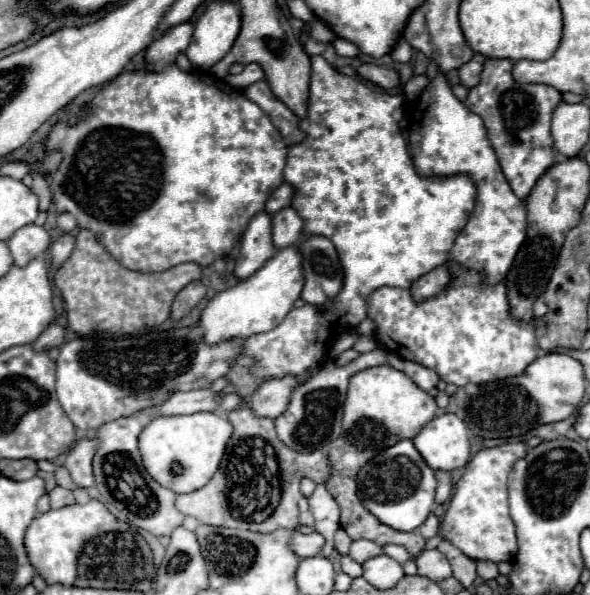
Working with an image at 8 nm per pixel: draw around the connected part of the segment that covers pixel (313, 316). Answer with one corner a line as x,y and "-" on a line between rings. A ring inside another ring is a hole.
324,57
310,59
312,81
308,115
300,123
306,139
290,147
284,179
296,191
292,207
304,221
304,233
324,235
334,243
344,269
344,285
330,303
306,303
300,309
292,309
276,329
246,339
244,355
254,359
250,373
256,379
280,379
292,375
298,383
304,383
324,361
324,347
332,339
332,331
336,329
336,333
340,333
350,327
352,321
364,321
368,317
366,301
376,289
382,285
408,289
418,277
444,263
458,231
466,225
476,199
476,187
468,175
420,177
414,171
404,137
398,129
398,121
404,115
404,97
400,93
374,93
364,83
338,73

